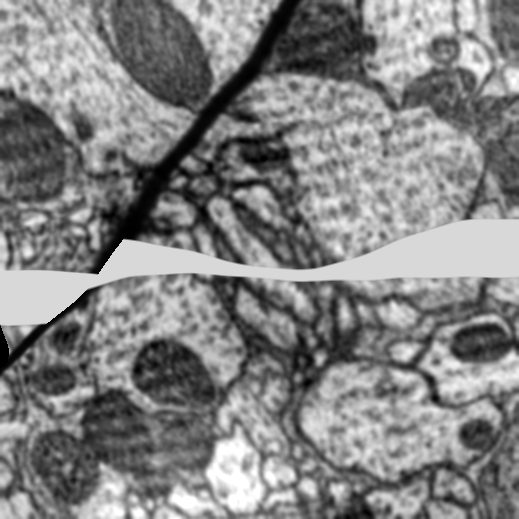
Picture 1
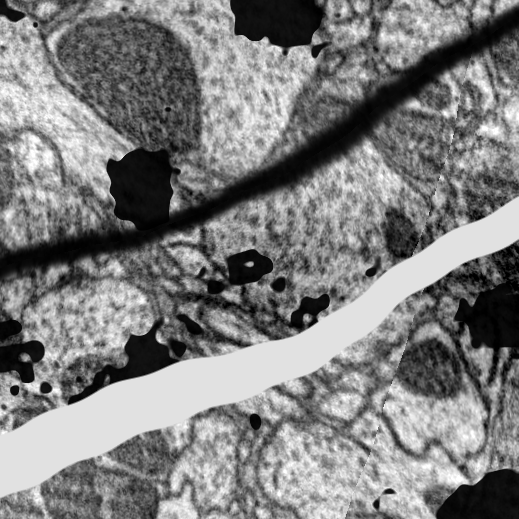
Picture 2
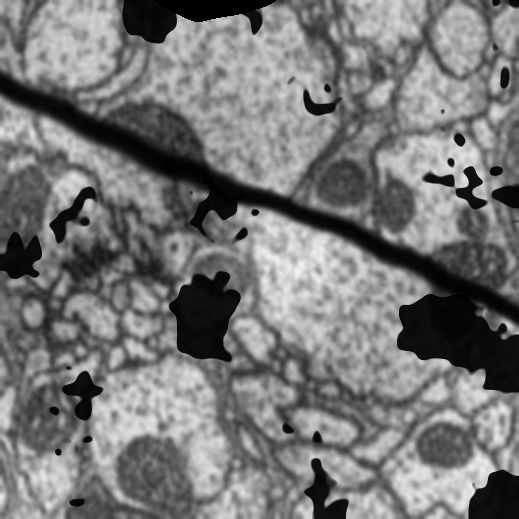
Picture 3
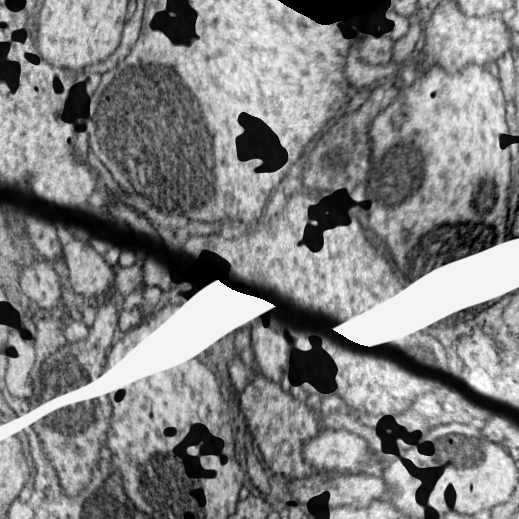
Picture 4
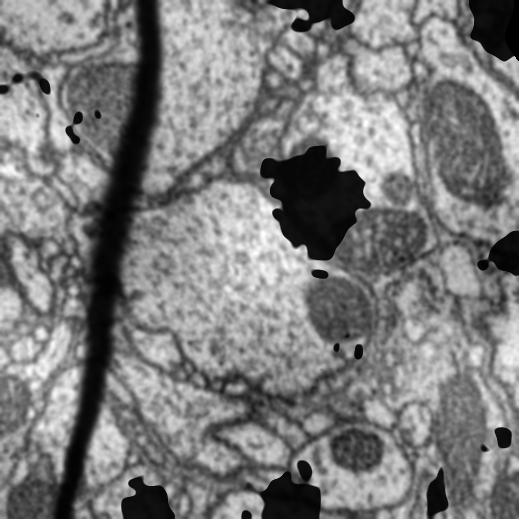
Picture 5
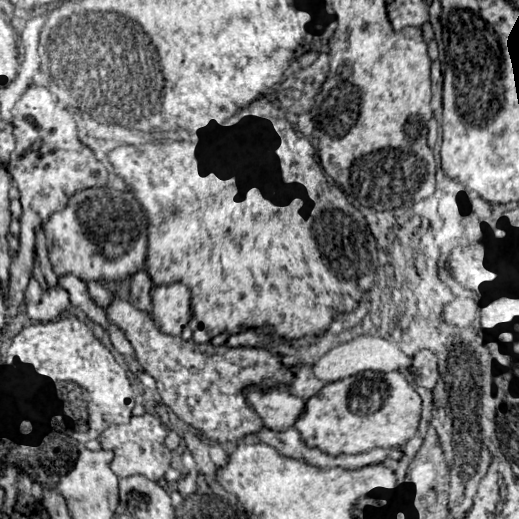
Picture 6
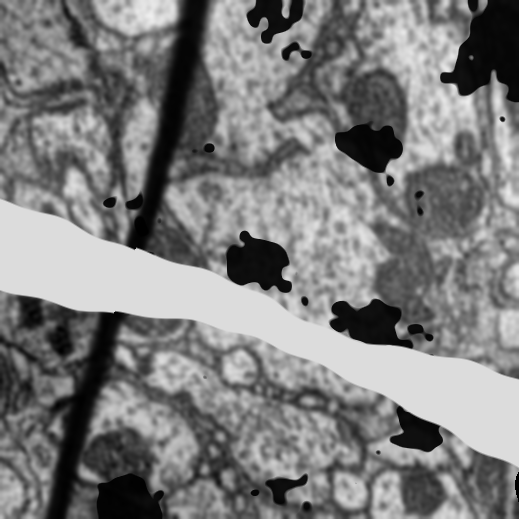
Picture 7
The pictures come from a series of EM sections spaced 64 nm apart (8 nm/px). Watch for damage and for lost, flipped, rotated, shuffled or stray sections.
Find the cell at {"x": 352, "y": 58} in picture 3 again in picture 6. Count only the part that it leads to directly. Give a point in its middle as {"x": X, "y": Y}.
{"x": 374, "y": 118}

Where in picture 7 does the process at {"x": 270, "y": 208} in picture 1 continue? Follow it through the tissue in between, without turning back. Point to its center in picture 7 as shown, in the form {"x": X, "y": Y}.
{"x": 240, "y": 370}

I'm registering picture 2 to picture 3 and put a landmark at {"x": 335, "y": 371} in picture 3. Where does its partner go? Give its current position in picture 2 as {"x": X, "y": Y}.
{"x": 272, "y": 300}

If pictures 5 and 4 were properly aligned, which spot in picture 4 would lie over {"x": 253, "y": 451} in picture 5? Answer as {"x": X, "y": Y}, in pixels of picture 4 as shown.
{"x": 350, "y": 466}

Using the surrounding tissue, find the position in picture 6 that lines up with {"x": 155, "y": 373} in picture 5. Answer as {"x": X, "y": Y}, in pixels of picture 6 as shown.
{"x": 159, "y": 333}

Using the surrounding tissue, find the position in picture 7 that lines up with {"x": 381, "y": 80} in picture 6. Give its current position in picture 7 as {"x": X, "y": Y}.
{"x": 420, "y": 78}

